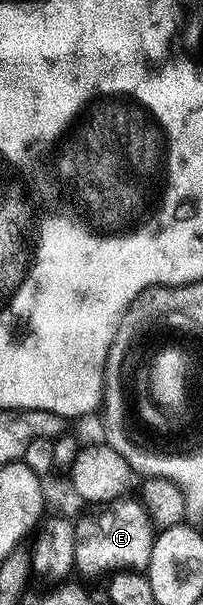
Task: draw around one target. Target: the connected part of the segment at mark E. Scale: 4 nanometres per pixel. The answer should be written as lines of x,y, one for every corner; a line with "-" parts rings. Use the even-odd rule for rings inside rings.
137,499
111,500
101,510
90,510
74,524
76,534
76,558
74,567
77,575
102,576
118,572
145,573
152,558
155,529
146,510

